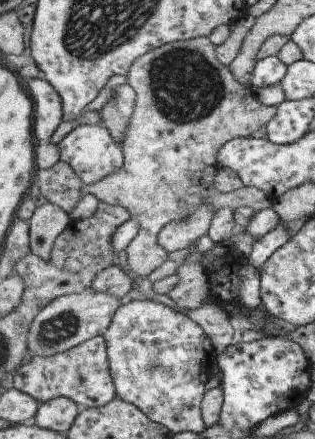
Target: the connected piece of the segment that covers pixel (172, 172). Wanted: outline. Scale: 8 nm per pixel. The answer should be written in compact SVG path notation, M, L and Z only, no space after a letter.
M200 37L189 41L176 41L145 54L145 56L139 58L137 62L133 64L133 67L127 76L127 82L135 90L137 101L135 102L135 112L133 112L133 117L131 118L131 122L129 122L129 128L127 128L125 138L123 138L123 144L120 145L123 150L125 164L123 164L123 168L119 168L117 172L105 176L103 180L99 180L99 182L95 182L95 184L84 185L83 191L81 192L81 199L84 196L87 196L87 194L94 195L100 202L123 206L125 210L131 212L131 219L139 220L139 224L141 224L139 234L137 234L133 242L129 244L129 247L126 249L126 254L130 270L138 277L149 278L157 268L160 268L169 260L169 252L165 250L163 246L160 246L160 243L158 242L158 235L169 222L188 218L189 216L196 214L201 206L207 206L207 208L213 208L213 210L216 211L223 208L234 209L235 207L253 208L255 211L272 208L271 206L273 206L273 204L271 204L269 196L267 196L264 191L253 187L240 189L234 193L219 192L219 190L215 188L215 178L221 167L219 157L224 146L235 139L250 137L251 134L255 134L255 132L257 132L259 128L263 128L263 126L267 127L269 122L272 122L273 118L276 118L278 107L267 106L263 102L260 102L254 88L243 86L243 84L235 78L235 74L231 71L230 66L222 64L219 61L219 58L217 58L216 46L209 40L209 37Z

